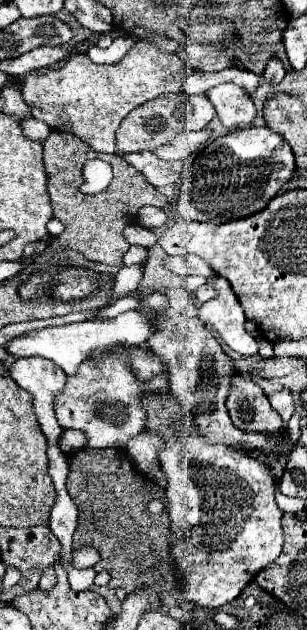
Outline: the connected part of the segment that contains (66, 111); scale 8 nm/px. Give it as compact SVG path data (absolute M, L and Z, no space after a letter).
M136 42L134 48L130 48L130 52L118 64L94 64L86 54L74 54L56 70L48 70L44 74L32 72L24 80L24 88L22 88L24 96L22 98L30 106L32 118L42 120L52 130L76 134L96 152L114 154L116 152L114 134L116 134L116 128L120 126L122 118L130 110L134 110L136 106L148 102L152 98L158 98L158 96L170 94L170 92L182 92L182 82L188 76L188 72L190 72L190 68L178 56L164 54L164 52L156 50L154 46L150 46L148 42Z

